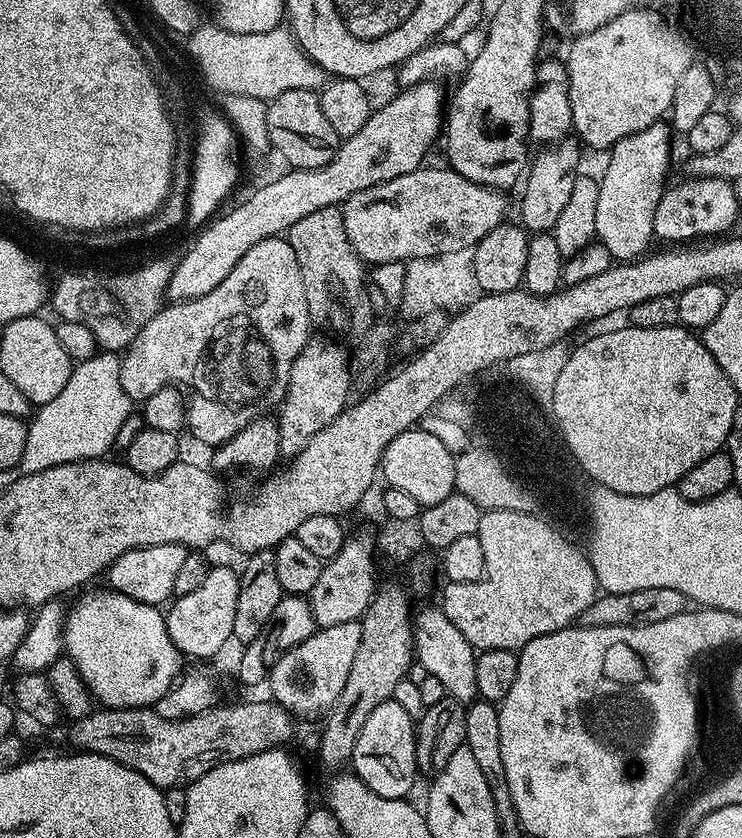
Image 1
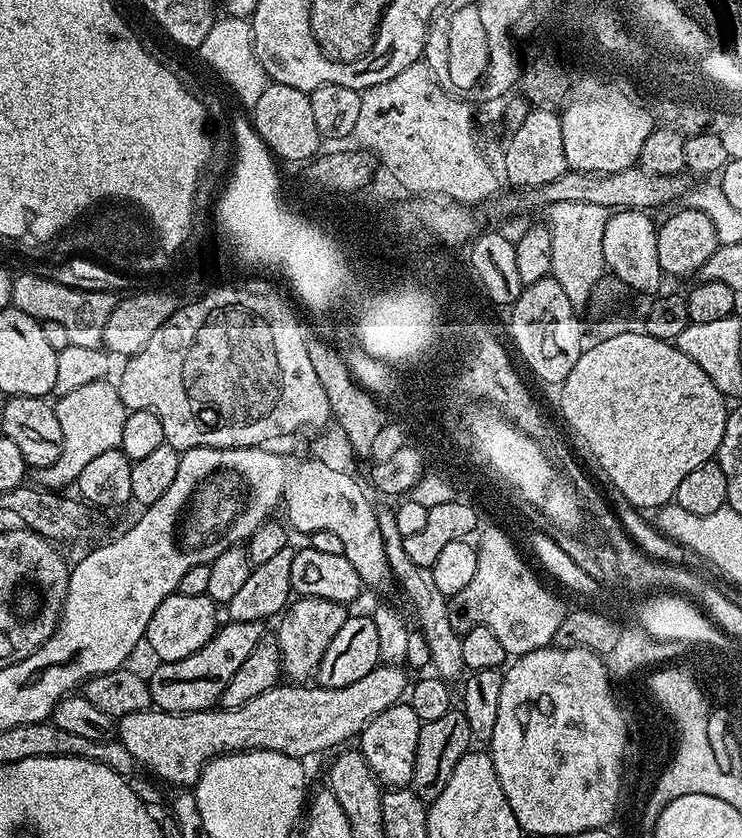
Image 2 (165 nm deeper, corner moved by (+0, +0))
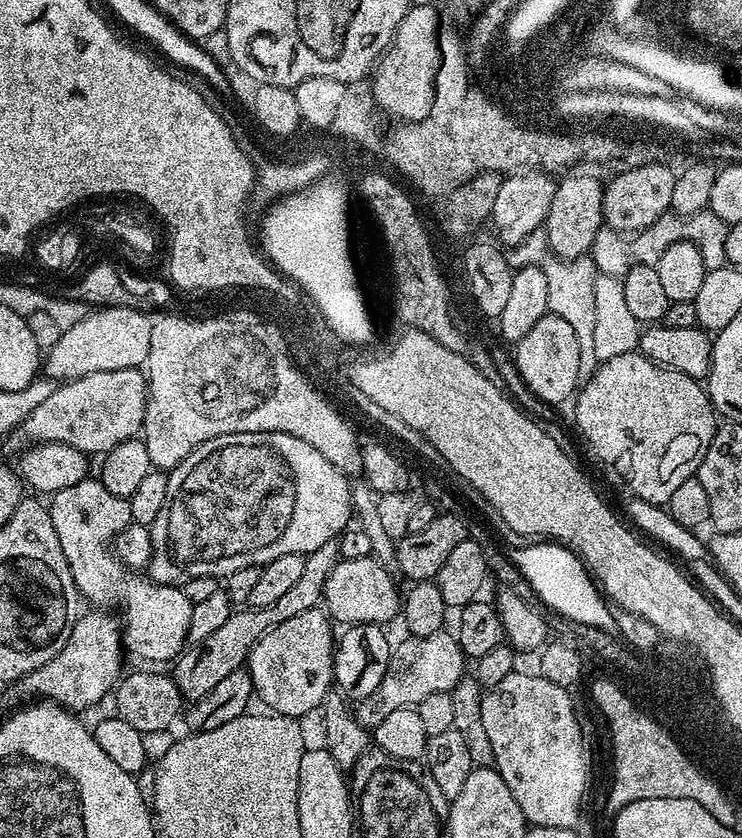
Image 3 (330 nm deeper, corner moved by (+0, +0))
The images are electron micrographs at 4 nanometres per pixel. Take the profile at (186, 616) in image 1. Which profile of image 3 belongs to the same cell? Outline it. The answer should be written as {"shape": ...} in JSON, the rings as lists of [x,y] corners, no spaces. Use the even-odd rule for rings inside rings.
{"shape":[[[89,478],[78,482],[78,486],[66,486],[66,490],[51,493],[48,513],[81,597],[100,610],[112,610],[115,604],[124,604],[122,644],[127,655],[129,652],[140,660],[175,661],[188,644],[193,604],[186,598],[183,587],[157,584],[125,568],[112,551],[116,533],[132,523],[127,499],[110,494],[99,478]]]}

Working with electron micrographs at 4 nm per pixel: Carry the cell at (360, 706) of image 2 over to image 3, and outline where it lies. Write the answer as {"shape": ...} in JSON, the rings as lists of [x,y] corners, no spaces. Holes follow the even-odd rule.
{"shape":[[[451,631],[430,634],[430,638],[408,636],[399,645],[393,647],[392,657],[386,666],[386,674],[382,678],[382,686],[374,690],[366,699],[355,705],[356,720],[362,727],[374,730],[382,718],[386,718],[393,710],[415,708],[429,694],[451,692],[452,687],[466,675],[466,657],[460,649],[460,643]]]}

